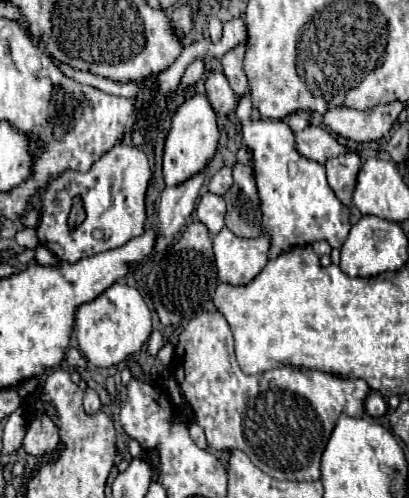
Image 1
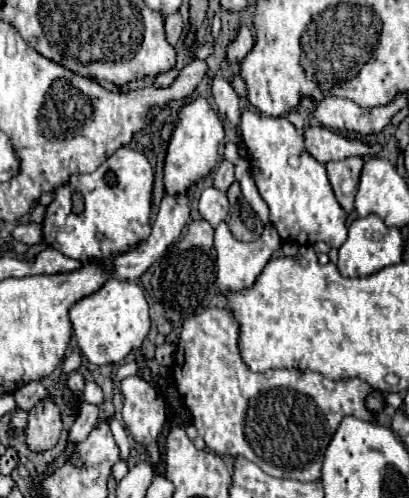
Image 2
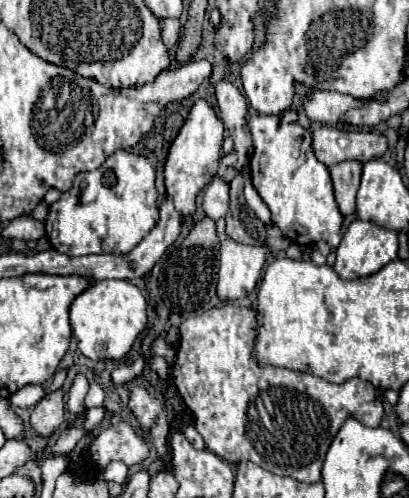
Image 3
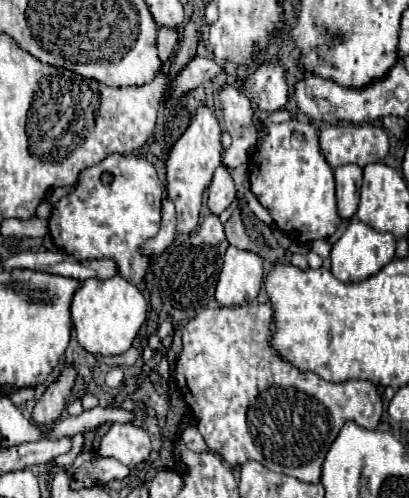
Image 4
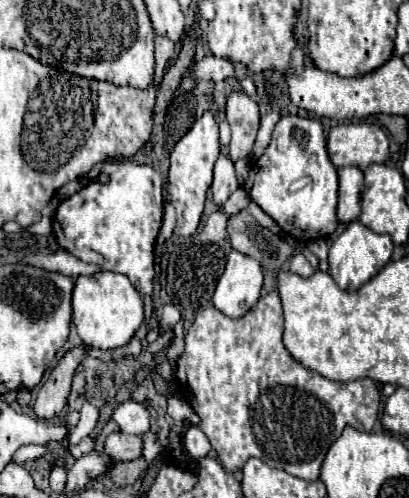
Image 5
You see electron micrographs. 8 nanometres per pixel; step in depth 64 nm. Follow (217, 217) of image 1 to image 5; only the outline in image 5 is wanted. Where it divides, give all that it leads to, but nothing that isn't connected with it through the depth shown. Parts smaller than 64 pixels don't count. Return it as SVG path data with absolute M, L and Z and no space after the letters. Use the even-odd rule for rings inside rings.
M220 154L216 166L214 166L214 182L212 182L212 200L216 206L222 206L228 196L238 188L236 172L232 160L228 160L226 154Z

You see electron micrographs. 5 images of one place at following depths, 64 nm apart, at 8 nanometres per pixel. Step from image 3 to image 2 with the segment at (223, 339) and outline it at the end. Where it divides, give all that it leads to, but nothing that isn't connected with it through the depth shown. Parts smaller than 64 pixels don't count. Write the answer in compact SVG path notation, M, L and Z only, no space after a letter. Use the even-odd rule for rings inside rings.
M204 308L203 312L188 318L182 326L176 356L174 356L174 382L182 394L186 406L192 412L194 426L204 438L206 446L214 454L244 456L266 474L276 478L292 478L300 482L314 482L320 478L322 458L330 438L334 436L340 420L348 416L360 420L372 420L372 414L366 410L366 396L372 392L372 386L360 378L350 380L330 380L318 372L310 370L268 370L252 372L240 360L238 354L238 324L232 320L226 308Z

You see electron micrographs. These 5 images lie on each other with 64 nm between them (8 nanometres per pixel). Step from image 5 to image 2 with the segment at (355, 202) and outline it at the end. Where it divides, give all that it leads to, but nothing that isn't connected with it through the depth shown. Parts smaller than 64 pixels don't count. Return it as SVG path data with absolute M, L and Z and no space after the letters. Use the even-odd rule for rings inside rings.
M352 156L352 158L344 158L344 160L336 160L336 162L328 162L326 164L328 180L332 184L332 190L336 194L336 200L340 202L340 206L346 212L352 212L354 210L354 196L356 196L356 188L358 188L362 164L364 162L358 156Z

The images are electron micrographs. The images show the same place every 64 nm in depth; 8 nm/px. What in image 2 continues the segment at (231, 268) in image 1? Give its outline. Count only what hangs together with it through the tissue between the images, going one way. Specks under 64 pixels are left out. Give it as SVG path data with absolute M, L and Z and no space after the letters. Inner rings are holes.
M221 222L220 226L216 228L216 234L214 234L214 248L218 252L218 258L216 258L216 266L218 266L218 274L216 274L216 282L218 282L218 288L222 292L226 290L244 290L244 288L250 288L256 278L260 276L262 268L266 266L266 262L272 258L272 254L276 250L280 250L282 246L282 240L276 232L276 228L272 224L266 224L262 236L254 242L242 242L242 240L236 240L232 236L232 232L228 230L225 222Z

